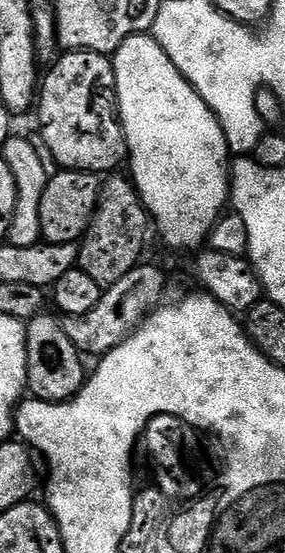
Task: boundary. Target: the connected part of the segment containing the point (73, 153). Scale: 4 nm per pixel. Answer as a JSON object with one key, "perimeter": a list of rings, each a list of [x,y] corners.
{"perimeter":[[[63,51],[49,65],[50,73],[40,80],[40,91],[36,97],[36,113],[38,124],[42,127],[41,143],[46,143],[45,151],[50,151],[49,159],[58,163],[57,167],[71,172],[92,172],[110,174],[115,171],[118,163],[127,159],[126,136],[122,132],[122,121],[116,111],[114,87],[114,61],[110,56],[101,56],[98,52],[67,52]]]}

